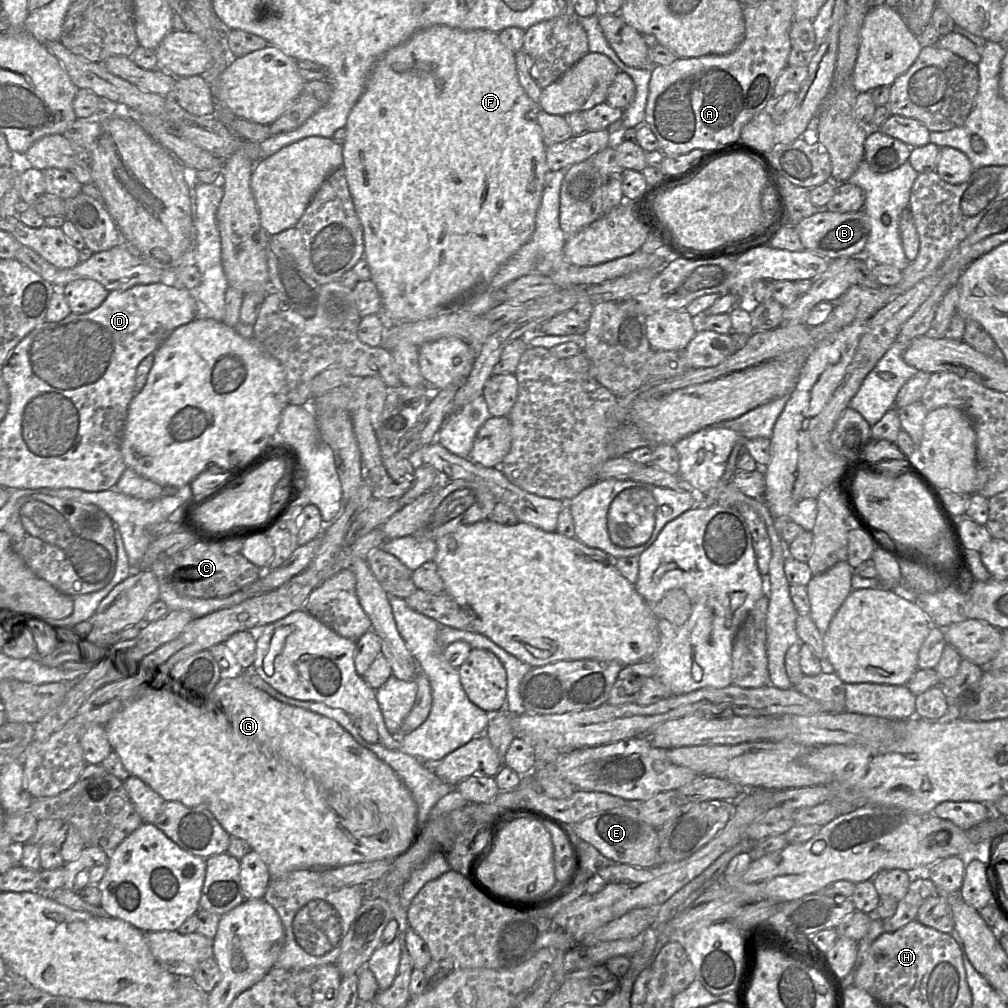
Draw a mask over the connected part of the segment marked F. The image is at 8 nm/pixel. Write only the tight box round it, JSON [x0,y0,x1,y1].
[342,26,551,323]

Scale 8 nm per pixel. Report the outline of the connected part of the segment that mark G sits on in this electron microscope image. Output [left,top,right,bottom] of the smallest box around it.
[103,675,418,880]

